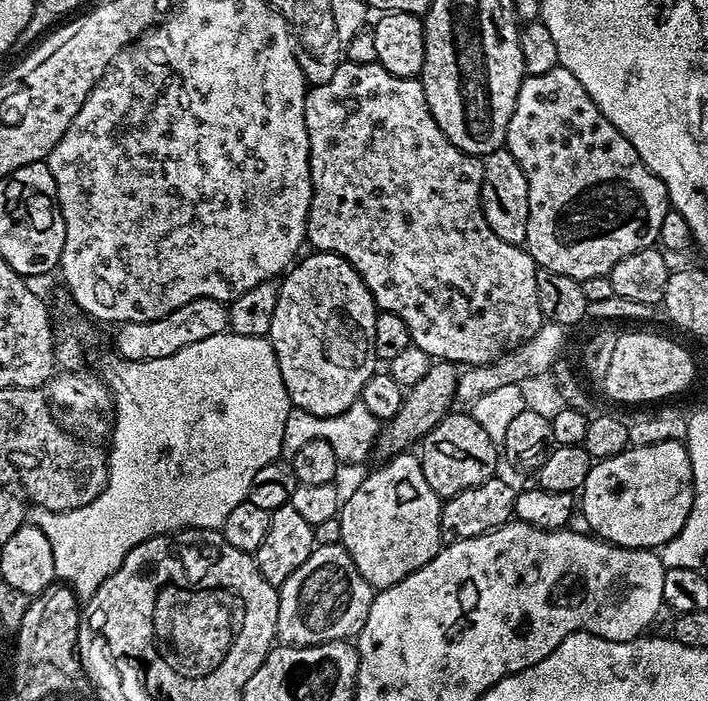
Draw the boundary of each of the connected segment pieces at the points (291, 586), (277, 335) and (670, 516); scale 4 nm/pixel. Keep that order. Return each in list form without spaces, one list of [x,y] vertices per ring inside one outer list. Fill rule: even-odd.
[[[341,543],[313,548],[310,558],[306,558],[306,562],[302,562],[302,566],[298,566],[298,570],[294,570],[294,574],[290,574],[290,578],[286,578],[286,582],[279,585],[278,591],[280,601],[276,638],[281,645],[294,648],[305,648],[322,642],[355,637],[366,622],[366,614],[370,610],[374,595],[372,585],[366,582],[366,578],[362,578],[362,574],[358,574],[350,554]]]
[[[313,251],[311,255],[293,263],[279,281],[278,306],[274,306],[274,318],[267,337],[278,358],[278,370],[282,370],[282,382],[286,382],[292,407],[301,408],[311,415],[336,416],[359,401],[366,378],[377,371],[374,322],[378,309],[370,290],[350,262],[333,252]]]
[[[678,440],[658,442],[654,446],[630,446],[614,458],[595,461],[578,504],[582,512],[584,508],[584,520],[589,524],[587,527],[599,539],[616,544],[619,548],[663,548],[670,538],[680,533],[682,526],[686,526],[686,518],[692,509],[692,467],[687,447]]]

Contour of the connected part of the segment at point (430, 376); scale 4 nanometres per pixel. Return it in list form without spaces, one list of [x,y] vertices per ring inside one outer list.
[[[434,362],[430,371],[404,393],[404,405],[392,420],[383,425],[382,431],[376,439],[374,452],[380,458],[391,458],[409,451],[408,448],[424,439],[426,433],[434,427],[441,418],[447,416],[453,407],[456,397],[456,387],[459,384],[460,372],[457,365],[447,362]]]

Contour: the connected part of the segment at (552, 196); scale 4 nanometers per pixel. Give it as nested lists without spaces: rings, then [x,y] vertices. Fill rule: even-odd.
[[[557,66],[554,70],[549,70],[547,74],[525,75],[522,86],[518,90],[518,102],[514,106],[514,114],[510,118],[510,126],[504,144],[508,152],[514,154],[514,162],[518,162],[518,166],[522,166],[522,174],[526,174],[526,186],[530,194],[530,214],[526,218],[524,244],[539,267],[554,270],[554,274],[566,274],[578,281],[586,278],[598,278],[606,276],[609,270],[618,266],[618,262],[622,262],[622,258],[626,258],[626,254],[646,250],[659,241],[662,218],[666,218],[666,214],[670,211],[666,186],[648,169],[646,162],[642,162],[642,158],[638,158],[638,150],[634,150],[634,146],[630,146],[630,142],[626,142],[624,135],[600,113],[598,106],[594,106],[590,94],[586,94],[582,82],[578,82],[578,78],[574,78],[574,74],[570,74],[570,70]]]

